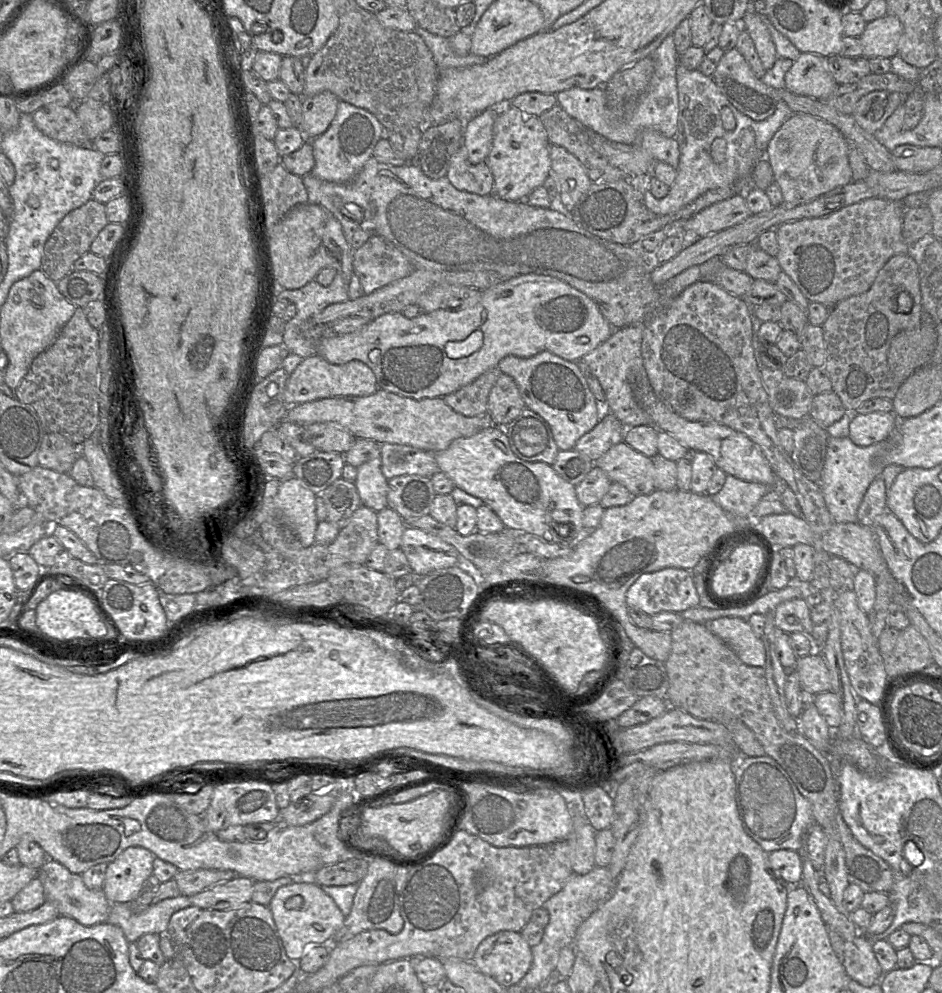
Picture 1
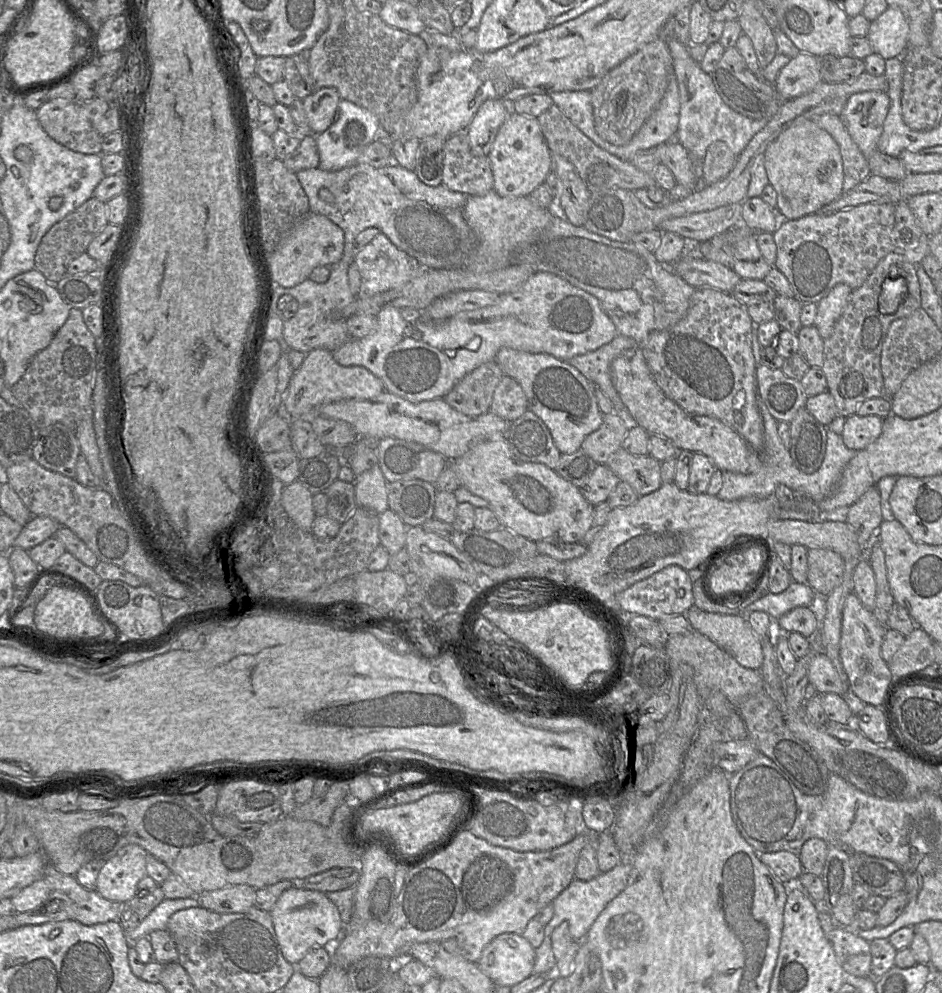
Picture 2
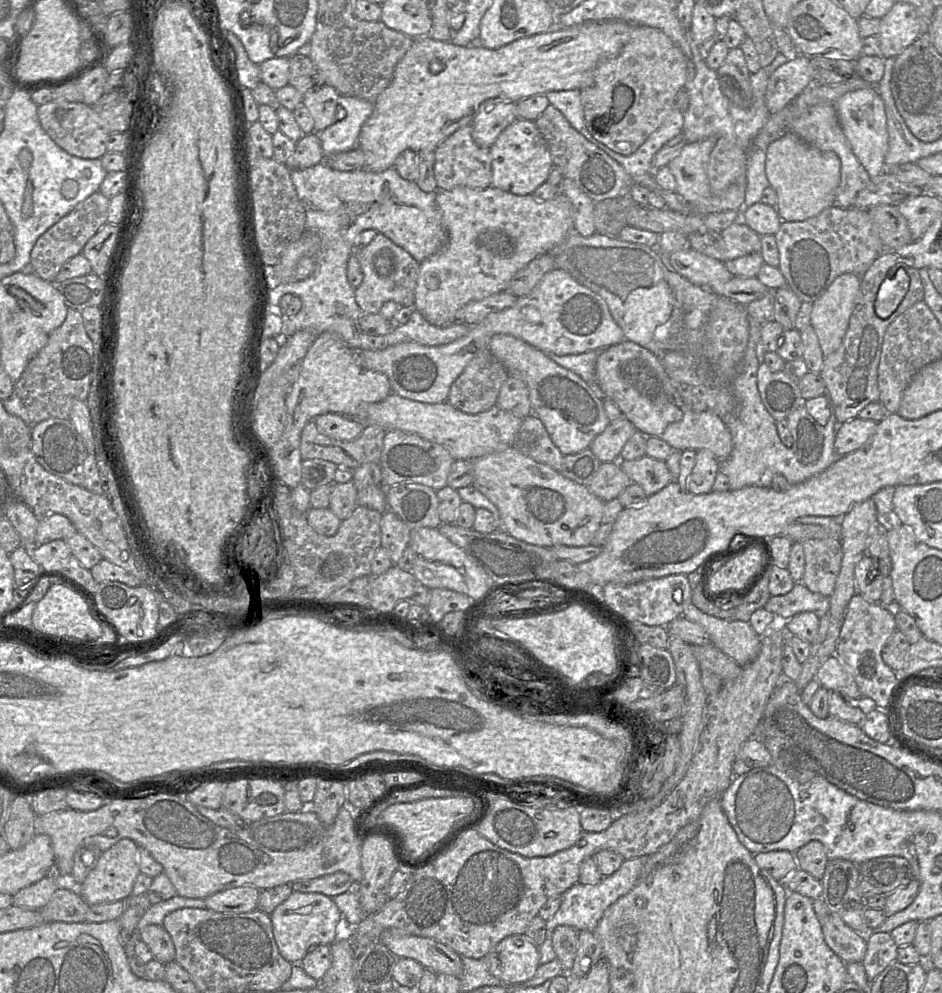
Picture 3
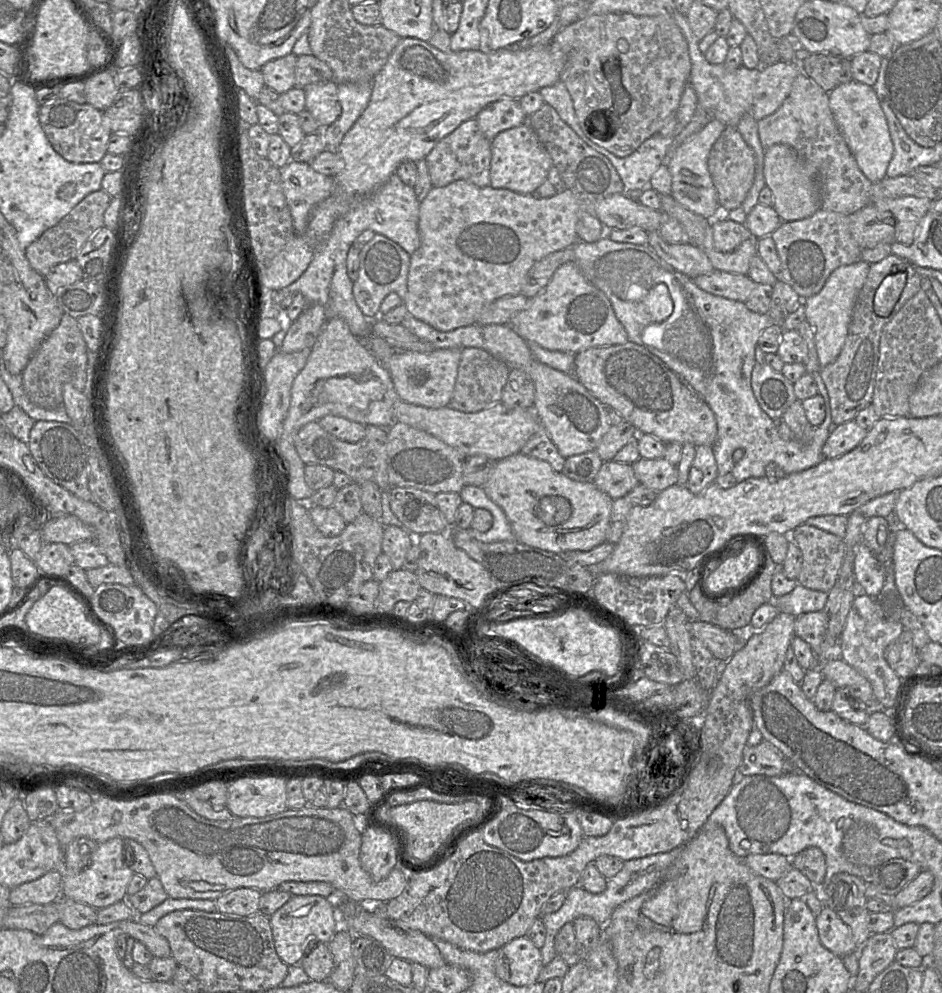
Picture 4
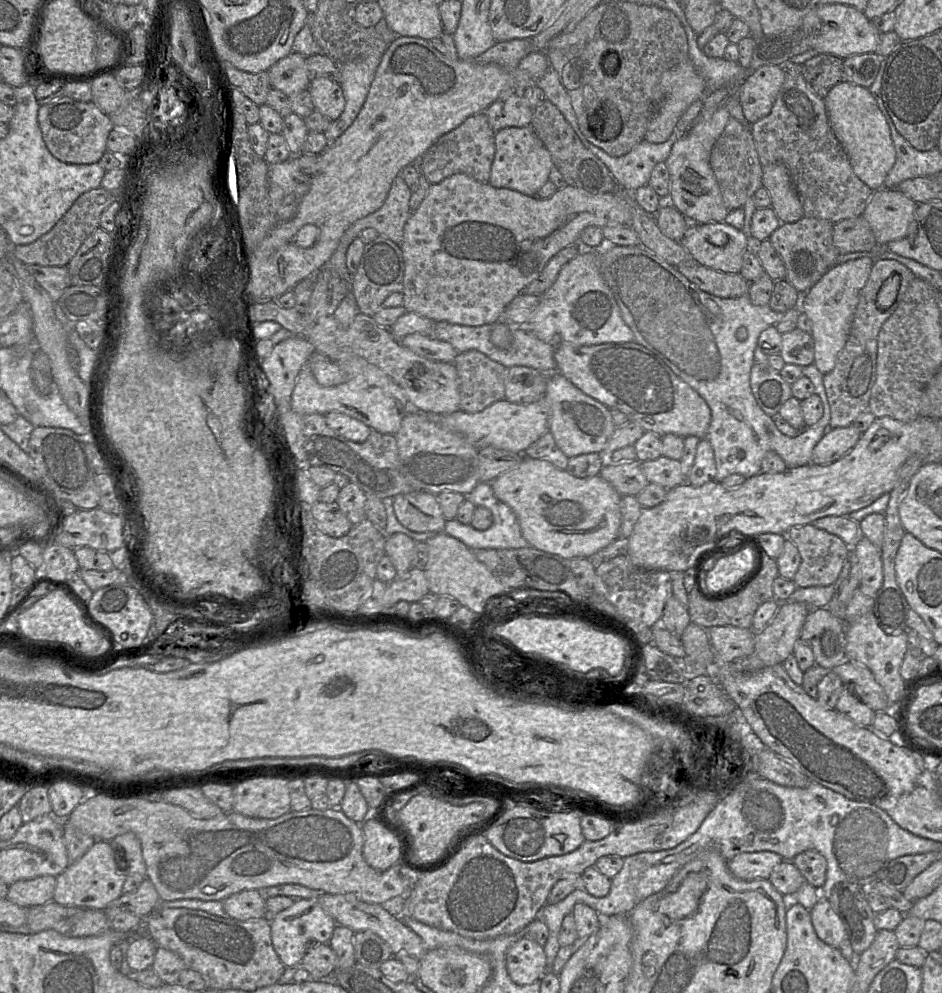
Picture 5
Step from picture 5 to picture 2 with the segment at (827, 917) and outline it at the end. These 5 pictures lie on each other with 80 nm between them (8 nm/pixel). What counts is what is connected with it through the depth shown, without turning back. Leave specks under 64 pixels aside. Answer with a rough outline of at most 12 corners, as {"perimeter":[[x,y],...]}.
{"perimeter":[[837,926],[830,942],[847,974],[871,976],[870,942]]}

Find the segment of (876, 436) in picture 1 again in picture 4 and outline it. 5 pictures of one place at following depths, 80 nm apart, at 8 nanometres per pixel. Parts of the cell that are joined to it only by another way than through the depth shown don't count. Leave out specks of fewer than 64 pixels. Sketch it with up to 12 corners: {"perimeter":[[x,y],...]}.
{"perimeter":[[855,419],[838,425],[822,448],[824,458],[856,448],[868,431]]}

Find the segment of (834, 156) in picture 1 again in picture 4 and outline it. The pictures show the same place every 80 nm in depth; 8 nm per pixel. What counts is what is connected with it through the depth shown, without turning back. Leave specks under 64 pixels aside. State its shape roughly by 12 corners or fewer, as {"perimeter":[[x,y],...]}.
{"perimeter":[[793,149],[764,152],[764,179],[784,222],[820,209],[819,186]]}

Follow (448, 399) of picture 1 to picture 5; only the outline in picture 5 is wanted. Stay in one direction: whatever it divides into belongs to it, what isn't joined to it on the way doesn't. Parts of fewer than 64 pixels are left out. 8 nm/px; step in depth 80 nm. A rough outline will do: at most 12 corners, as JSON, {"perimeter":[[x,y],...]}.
{"perimeter":[[475,350],[459,353],[459,411],[505,398],[508,368]]}

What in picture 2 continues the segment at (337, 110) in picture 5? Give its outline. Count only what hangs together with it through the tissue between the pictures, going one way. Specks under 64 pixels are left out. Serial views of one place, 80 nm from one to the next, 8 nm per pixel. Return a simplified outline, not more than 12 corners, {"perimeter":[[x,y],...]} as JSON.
{"perimeter":[[323,87],[303,99],[310,133],[336,119],[340,98]]}

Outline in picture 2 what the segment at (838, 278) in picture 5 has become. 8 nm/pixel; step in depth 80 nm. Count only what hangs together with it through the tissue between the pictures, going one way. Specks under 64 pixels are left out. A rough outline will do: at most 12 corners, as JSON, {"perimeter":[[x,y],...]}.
{"perimeter":[[838,283],[817,303],[814,326],[831,335],[851,292]]}

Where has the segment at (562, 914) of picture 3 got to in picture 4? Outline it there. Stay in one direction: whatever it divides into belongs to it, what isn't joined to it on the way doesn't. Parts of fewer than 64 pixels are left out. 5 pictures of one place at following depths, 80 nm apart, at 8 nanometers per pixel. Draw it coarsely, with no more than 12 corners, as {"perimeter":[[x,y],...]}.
{"perimeter":[[681,852],[624,861],[593,894],[568,890],[559,910],[540,917],[544,966],[555,936],[578,917],[605,926],[618,906],[654,887]]}

